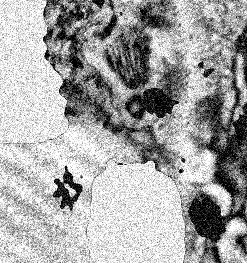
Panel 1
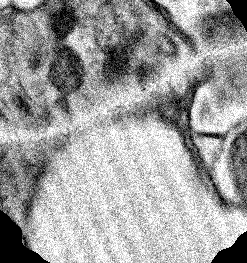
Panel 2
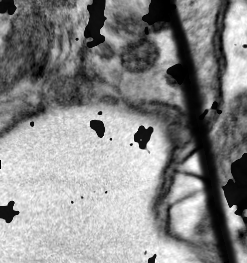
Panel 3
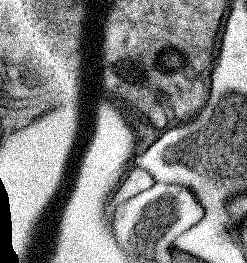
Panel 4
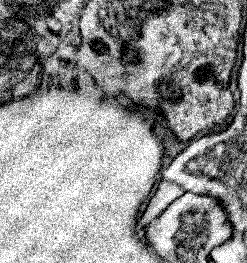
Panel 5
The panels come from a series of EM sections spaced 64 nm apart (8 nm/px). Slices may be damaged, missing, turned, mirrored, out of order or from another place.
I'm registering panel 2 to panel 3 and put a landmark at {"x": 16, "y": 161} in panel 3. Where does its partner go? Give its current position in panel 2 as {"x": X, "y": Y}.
{"x": 54, "y": 235}

